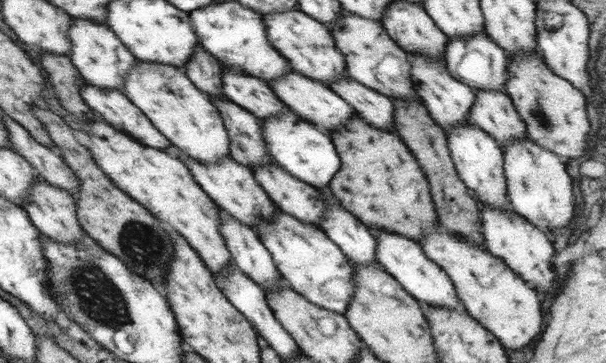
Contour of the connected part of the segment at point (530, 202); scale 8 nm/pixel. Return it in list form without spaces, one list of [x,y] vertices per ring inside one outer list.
[[[528,136],[502,147],[507,193],[512,210],[535,227],[549,231],[568,227],[575,217],[573,185],[566,172],[567,163]]]

